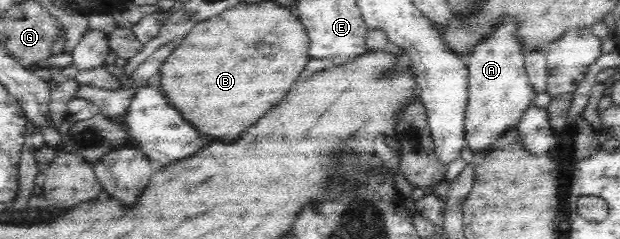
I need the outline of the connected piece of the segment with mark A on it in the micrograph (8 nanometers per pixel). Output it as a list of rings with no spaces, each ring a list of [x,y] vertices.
[[[504,24],[472,52],[468,72],[468,102],[463,122],[465,146],[472,154],[480,154],[497,147],[498,140],[517,126],[536,98],[525,71],[520,44],[514,36],[514,24]]]

